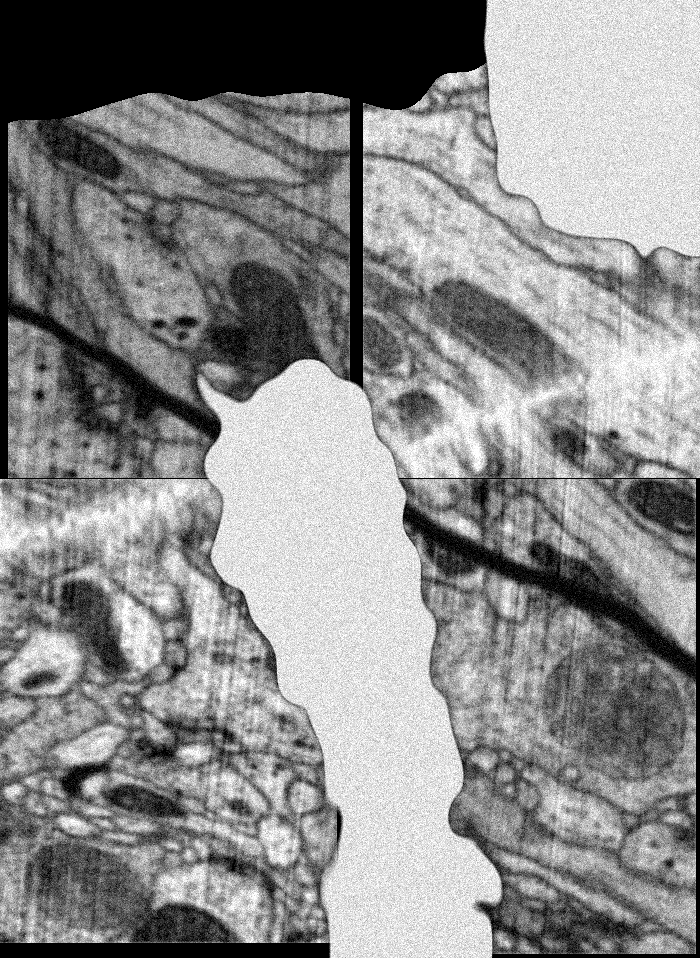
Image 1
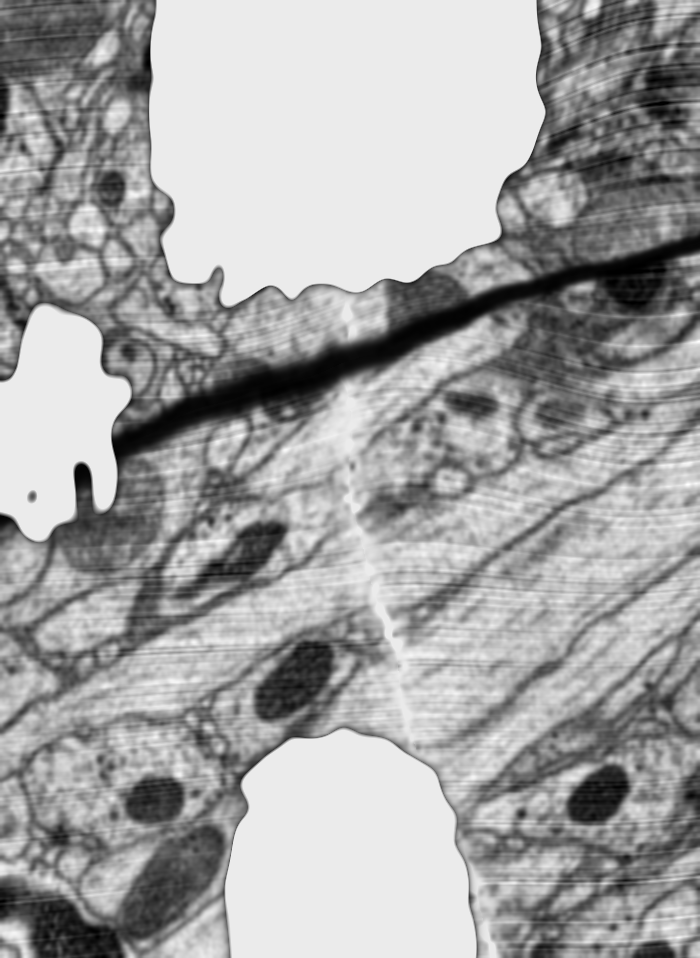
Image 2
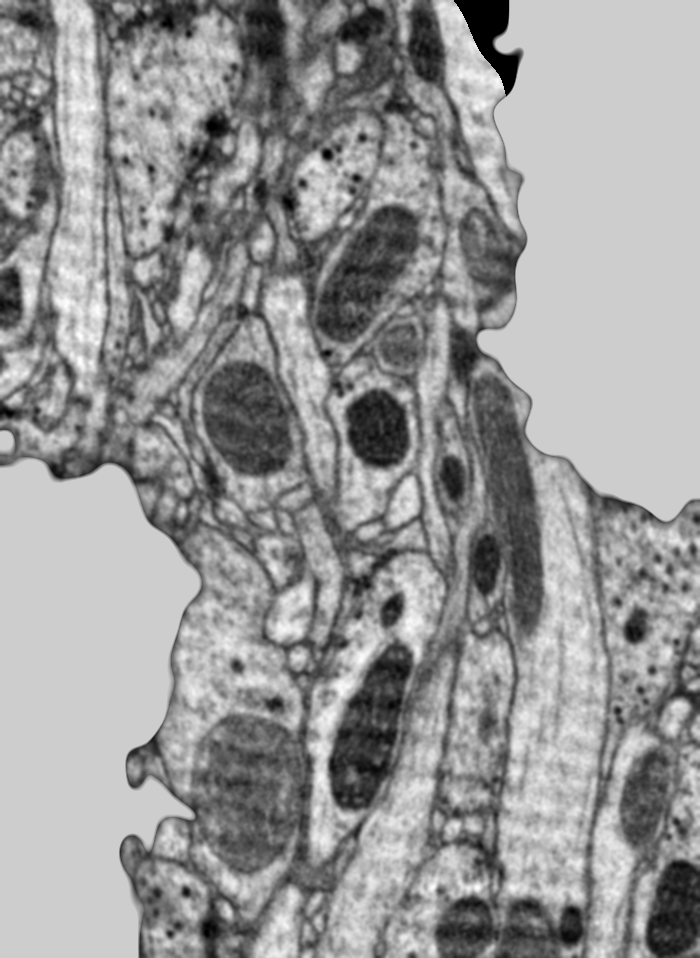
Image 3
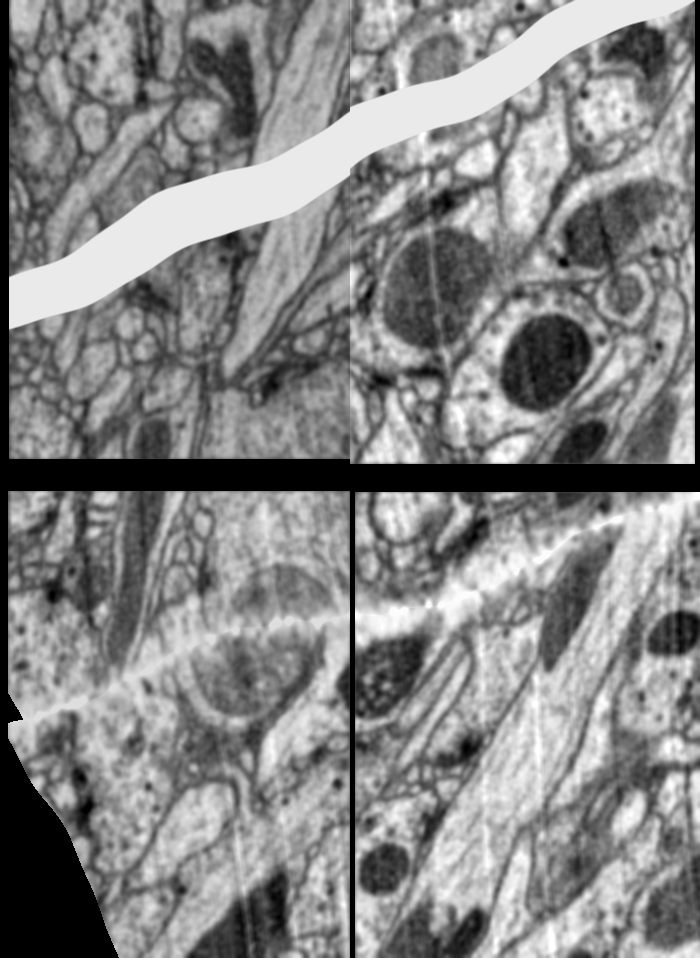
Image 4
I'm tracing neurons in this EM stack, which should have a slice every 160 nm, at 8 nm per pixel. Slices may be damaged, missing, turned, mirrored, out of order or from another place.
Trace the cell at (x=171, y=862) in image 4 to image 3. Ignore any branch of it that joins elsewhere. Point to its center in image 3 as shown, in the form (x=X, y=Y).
(x=277, y=946)

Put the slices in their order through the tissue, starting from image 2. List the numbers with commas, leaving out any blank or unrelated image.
2, 1, 3, 4

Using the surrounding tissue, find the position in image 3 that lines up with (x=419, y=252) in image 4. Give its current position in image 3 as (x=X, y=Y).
(x=226, y=395)

